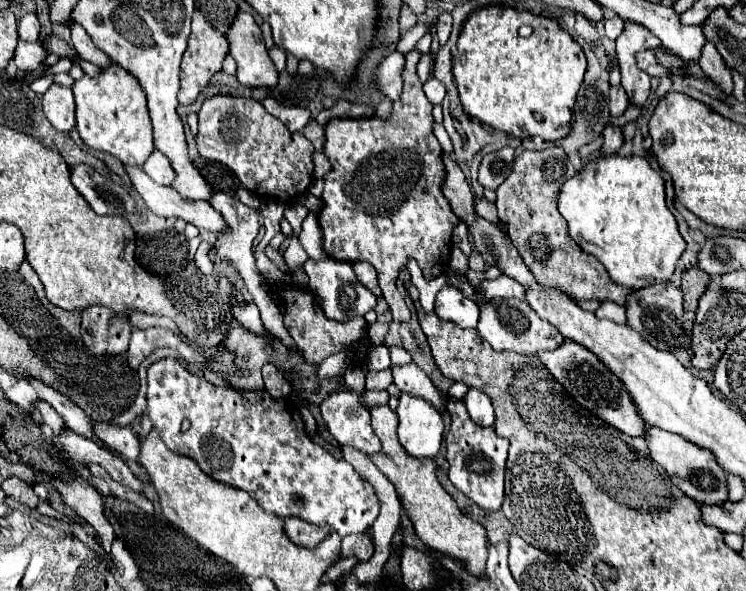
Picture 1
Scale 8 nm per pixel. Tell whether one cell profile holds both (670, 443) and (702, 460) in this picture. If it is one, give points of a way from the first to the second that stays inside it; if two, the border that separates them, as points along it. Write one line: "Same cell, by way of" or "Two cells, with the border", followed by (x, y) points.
Same cell, by way of (685, 459)

